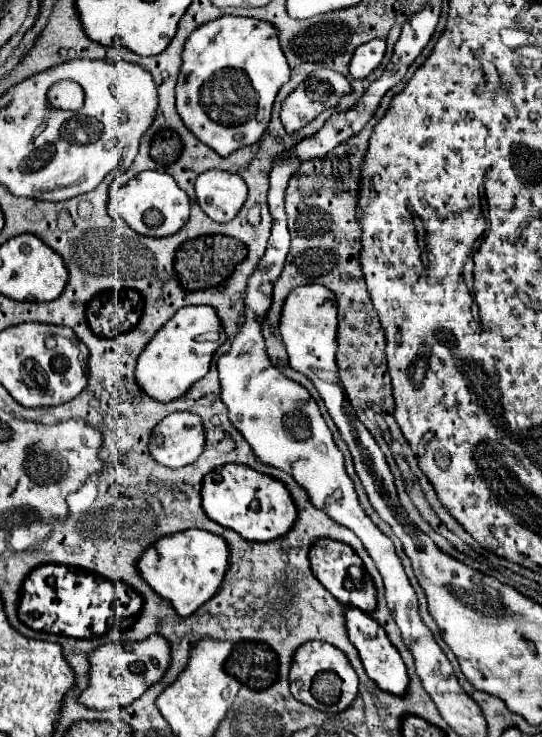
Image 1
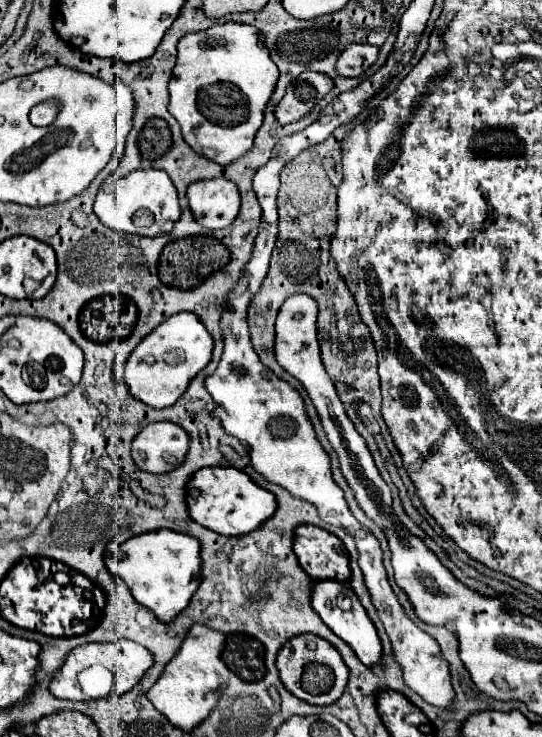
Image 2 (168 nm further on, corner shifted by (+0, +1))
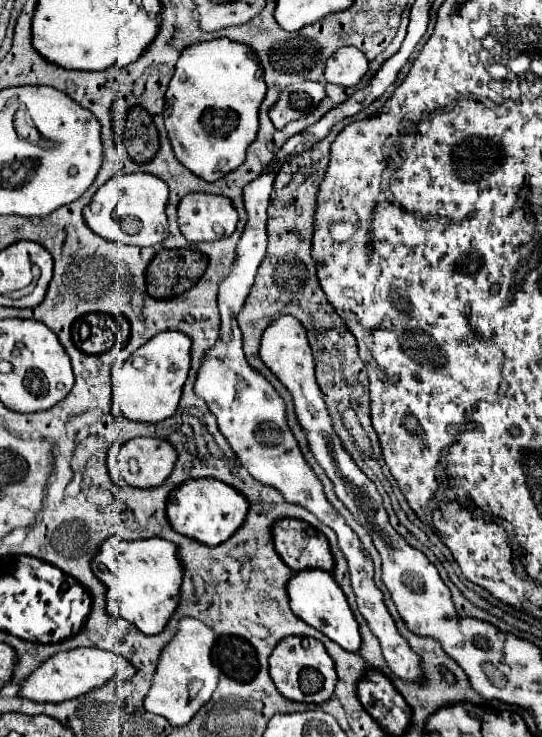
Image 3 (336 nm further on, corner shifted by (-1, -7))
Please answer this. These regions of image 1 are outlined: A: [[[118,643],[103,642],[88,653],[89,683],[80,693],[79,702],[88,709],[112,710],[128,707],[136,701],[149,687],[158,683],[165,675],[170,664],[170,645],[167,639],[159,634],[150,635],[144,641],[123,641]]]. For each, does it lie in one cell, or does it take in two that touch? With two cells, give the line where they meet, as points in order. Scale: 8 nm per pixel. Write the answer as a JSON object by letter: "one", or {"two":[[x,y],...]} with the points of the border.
{"A":"one"}

